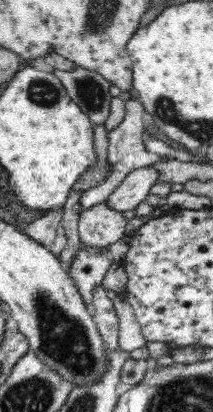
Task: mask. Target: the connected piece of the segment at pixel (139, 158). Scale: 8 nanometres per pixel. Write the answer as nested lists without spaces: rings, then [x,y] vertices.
[[[130,98],[130,100],[126,102],[124,121],[112,131],[109,131],[108,134],[109,146],[107,160],[112,163],[112,173],[107,175],[107,178],[100,185],[81,193],[79,202],[82,204],[83,209],[90,209],[90,207],[94,207],[94,205],[106,201],[109,195],[120,185],[122,179],[124,179],[130,171],[134,171],[134,169],[140,167],[153,166],[162,160],[171,159],[167,157],[167,155],[158,155],[157,153],[148,151],[146,144],[142,141],[142,133],[144,132],[143,122],[145,121],[144,119],[147,118],[144,110],[144,106],[138,101],[138,98]]]

